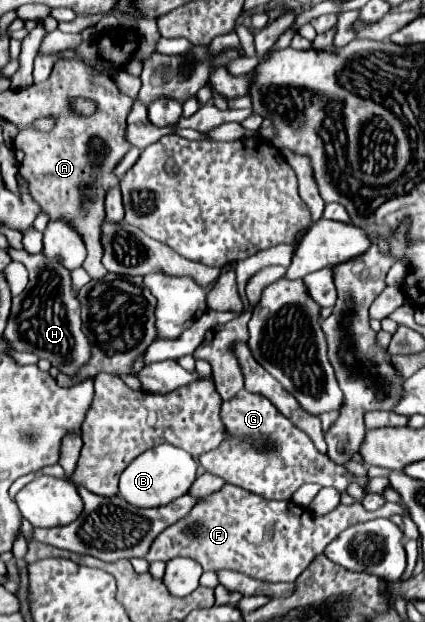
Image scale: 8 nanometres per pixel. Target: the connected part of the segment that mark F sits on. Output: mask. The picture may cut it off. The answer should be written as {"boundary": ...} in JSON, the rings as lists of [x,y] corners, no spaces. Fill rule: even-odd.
{"boundary":[[[225,484],[219,492],[201,498],[183,520],[161,532],[145,558],[149,562],[169,562],[177,556],[187,556],[197,560],[203,570],[217,572],[227,568],[267,582],[295,582],[311,560],[345,528],[373,518],[389,519],[394,514],[404,516],[409,511],[405,506],[387,501],[380,509],[369,512],[361,502],[355,502],[351,506],[339,504],[333,512],[315,516],[309,508],[301,508],[291,500],[267,500],[239,486]]]}

